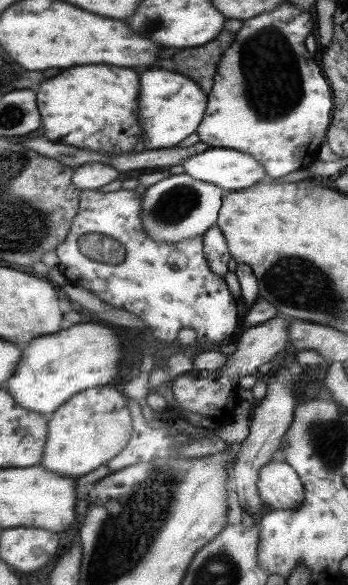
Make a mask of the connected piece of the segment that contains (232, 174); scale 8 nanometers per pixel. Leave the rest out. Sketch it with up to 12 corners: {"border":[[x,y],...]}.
{"border":[[211,147],[181,166],[191,178],[241,191],[268,179],[255,157]]}

